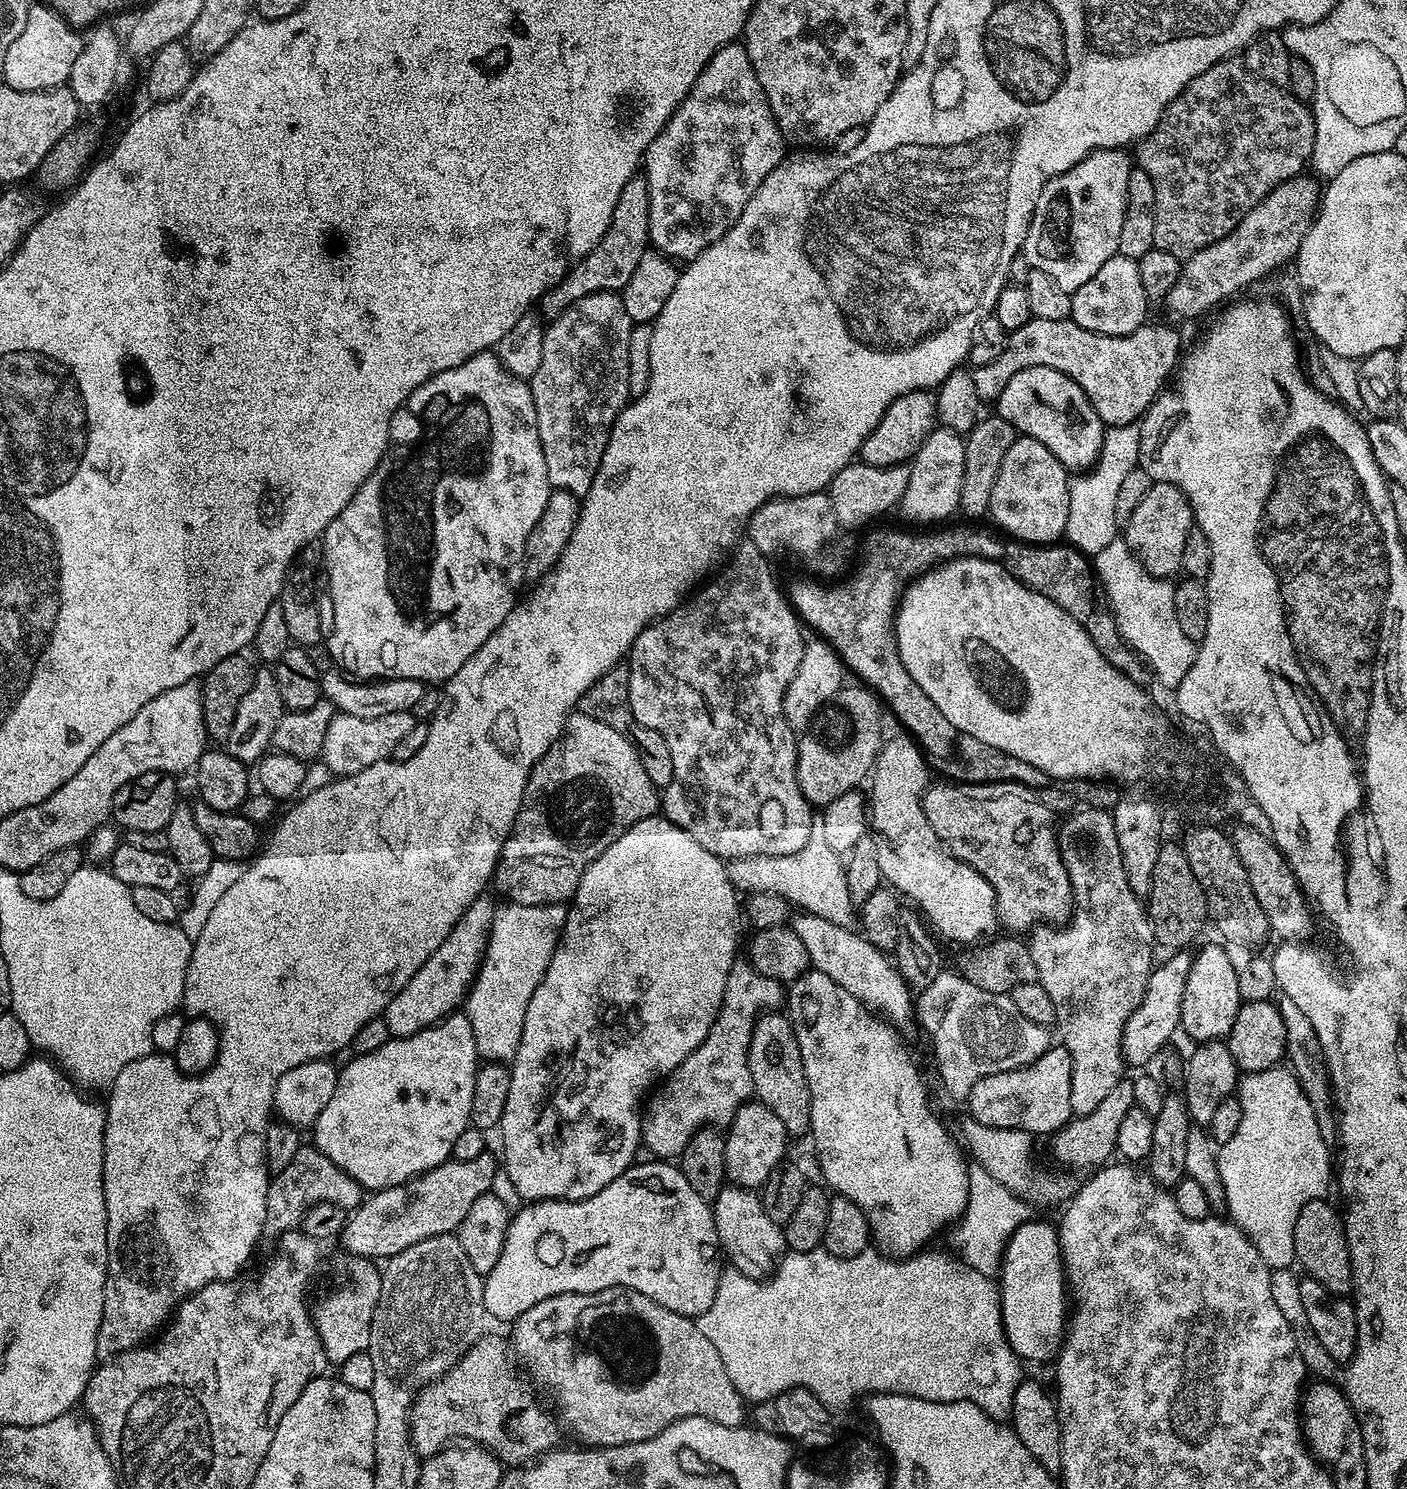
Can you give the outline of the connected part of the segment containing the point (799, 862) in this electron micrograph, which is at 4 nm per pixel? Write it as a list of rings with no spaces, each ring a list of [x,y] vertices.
[[[823,813],[813,815],[806,845],[794,854],[752,855],[729,861],[727,876],[731,884],[737,891],[746,894],[754,892],[778,894],[791,905],[800,906],[798,908],[805,913],[818,915],[834,924],[849,927],[856,916],[856,905],[850,898],[843,859],[827,845],[822,818]]]

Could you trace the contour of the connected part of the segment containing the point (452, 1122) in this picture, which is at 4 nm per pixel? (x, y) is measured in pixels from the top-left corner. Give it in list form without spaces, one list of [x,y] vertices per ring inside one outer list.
[[[464,1014],[446,1016],[440,1023],[432,1024],[413,1036],[388,1040],[386,1046],[382,1046],[382,1050],[374,1050],[361,1056],[355,1055],[348,1066],[339,1069],[336,1089],[330,1102],[326,1102],[326,1110],[322,1110],[322,1114],[330,1118],[340,1118],[344,1122],[344,1134],[358,1134],[358,1138],[352,1136],[344,1142],[350,1142],[350,1150],[354,1150],[354,1146],[360,1146],[358,1154],[364,1164],[384,1158],[388,1166],[388,1154],[392,1154],[394,1162],[398,1154],[398,1168],[392,1166],[392,1174],[388,1172],[388,1168],[384,1168],[384,1176],[380,1174],[380,1170],[376,1170],[376,1180],[372,1180],[372,1172],[360,1172],[358,1168],[352,1170],[352,1164],[360,1162],[350,1162],[350,1166],[342,1166],[340,1169],[351,1180],[356,1181],[361,1189],[375,1193],[386,1187],[406,1183],[407,1180],[446,1163],[452,1155],[458,1134],[462,1134],[462,1130],[466,1130],[472,1123],[470,1101],[474,1098],[477,1067],[474,1030],[470,1030],[470,1022]]]

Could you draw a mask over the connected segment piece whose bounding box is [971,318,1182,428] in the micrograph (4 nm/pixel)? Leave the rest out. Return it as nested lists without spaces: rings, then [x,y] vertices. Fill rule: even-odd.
[[[1034,318],[1026,326],[1009,332],[1006,346],[994,362],[971,369],[978,398],[982,402],[994,402],[1018,370],[1050,366],[1062,370],[1062,374],[1082,386],[1090,406],[1094,406],[1098,418],[1108,428],[1136,424],[1169,383],[1182,356],[1179,334],[1164,324],[1152,323],[1145,323],[1143,328],[1125,336],[1107,336],[1082,330],[1070,318],[1058,322]]]

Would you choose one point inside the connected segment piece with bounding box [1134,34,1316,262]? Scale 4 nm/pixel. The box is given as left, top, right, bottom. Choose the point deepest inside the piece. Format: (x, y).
(1236, 132)

